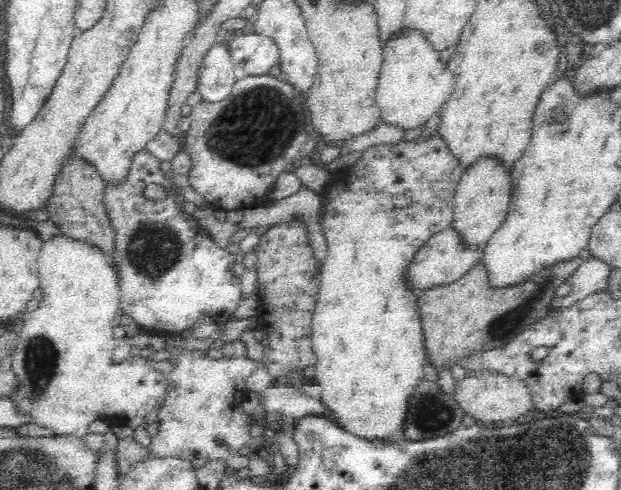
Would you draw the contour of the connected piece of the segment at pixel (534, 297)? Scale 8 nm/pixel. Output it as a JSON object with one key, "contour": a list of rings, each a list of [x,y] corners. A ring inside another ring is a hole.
{"contour":[[[578,255],[553,262],[507,287],[490,285],[484,261],[479,261],[458,280],[420,292],[418,312],[428,359],[437,368],[450,368],[473,352],[506,346],[525,328],[544,318],[550,304],[556,300],[558,286],[568,281],[582,261]]]}

